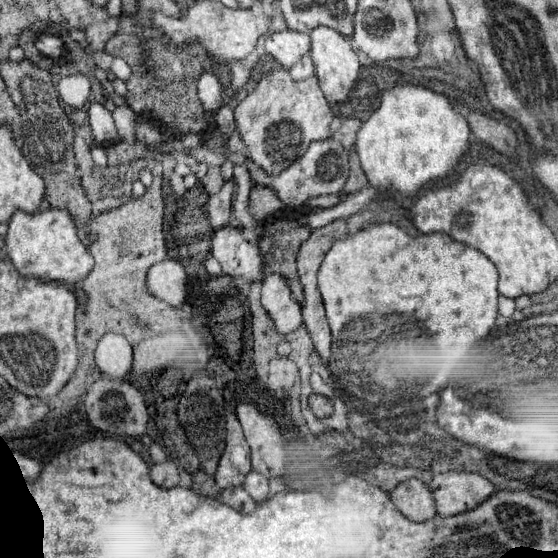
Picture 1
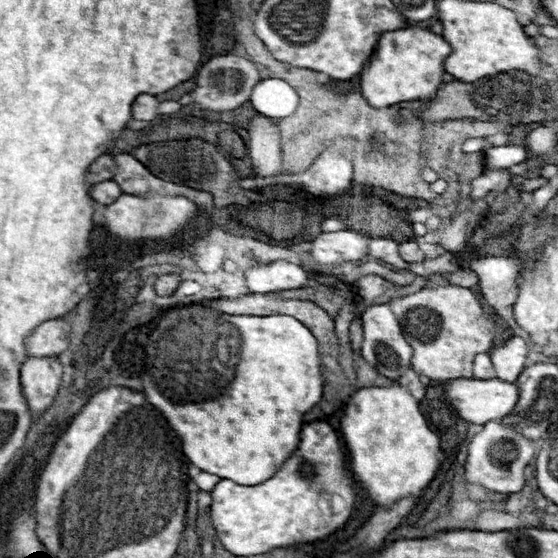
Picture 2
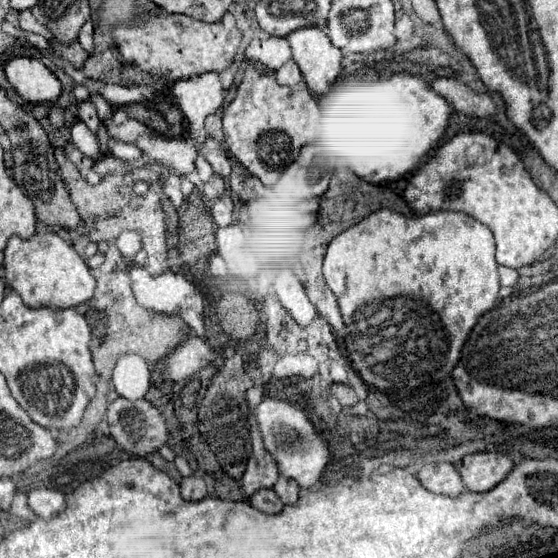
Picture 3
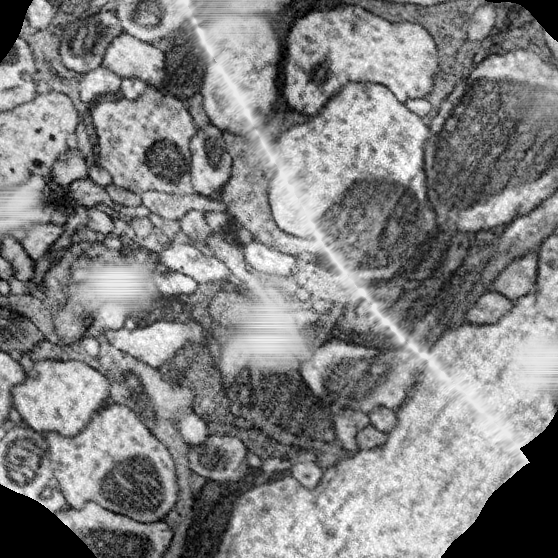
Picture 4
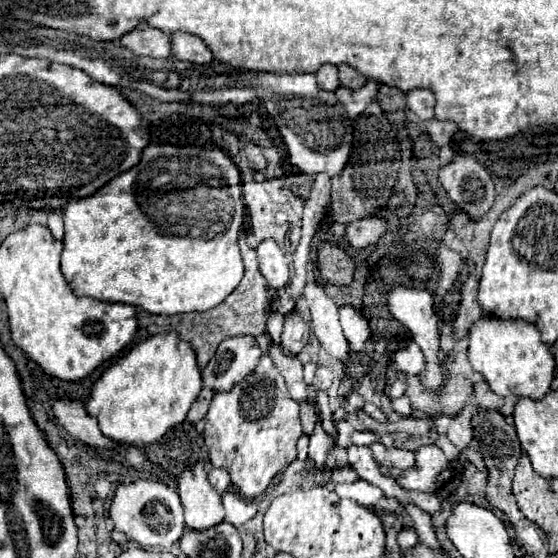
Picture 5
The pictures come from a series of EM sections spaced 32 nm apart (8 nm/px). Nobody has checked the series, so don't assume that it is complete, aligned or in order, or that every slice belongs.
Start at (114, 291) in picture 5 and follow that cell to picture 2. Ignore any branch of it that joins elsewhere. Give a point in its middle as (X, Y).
(235, 388)

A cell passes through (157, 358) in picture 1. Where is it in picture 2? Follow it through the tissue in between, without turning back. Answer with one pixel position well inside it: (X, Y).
(265, 148)

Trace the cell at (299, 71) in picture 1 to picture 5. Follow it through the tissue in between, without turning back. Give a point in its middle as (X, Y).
(218, 479)

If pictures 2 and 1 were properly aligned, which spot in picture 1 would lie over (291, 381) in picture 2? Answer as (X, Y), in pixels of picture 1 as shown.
(383, 256)

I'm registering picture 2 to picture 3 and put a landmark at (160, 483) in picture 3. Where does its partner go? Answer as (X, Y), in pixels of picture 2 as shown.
(165, 79)

